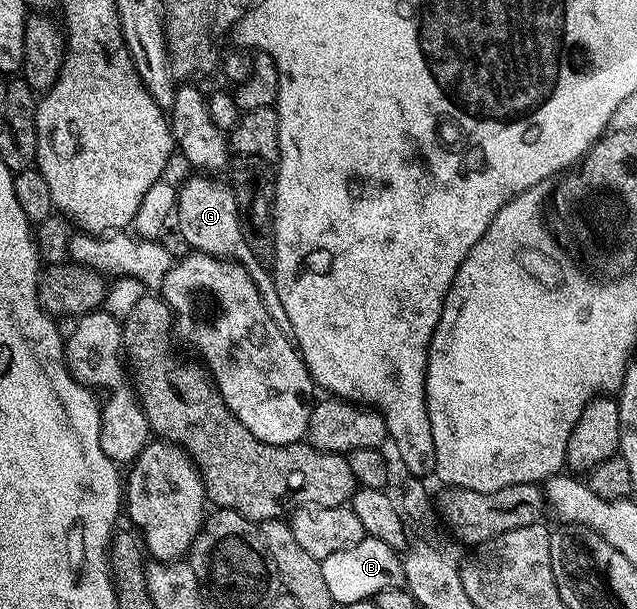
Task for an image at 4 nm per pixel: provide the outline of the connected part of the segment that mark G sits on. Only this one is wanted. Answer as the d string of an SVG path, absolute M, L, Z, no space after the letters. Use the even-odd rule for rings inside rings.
M193 174L193 177L177 188L177 207L175 209L175 228L190 245L192 251L205 252L209 256L220 256L230 262L236 262L249 273L259 290L259 298L263 298L263 306L267 306L267 314L287 334L292 333L291 318L287 318L287 310L283 310L283 302L279 302L279 290L275 290L275 282L270 269L265 268L251 254L251 246L245 241L246 229L243 227L241 212L237 208L237 197L232 187L224 183L212 184L205 174ZM225 187L225 188L224 188Z

